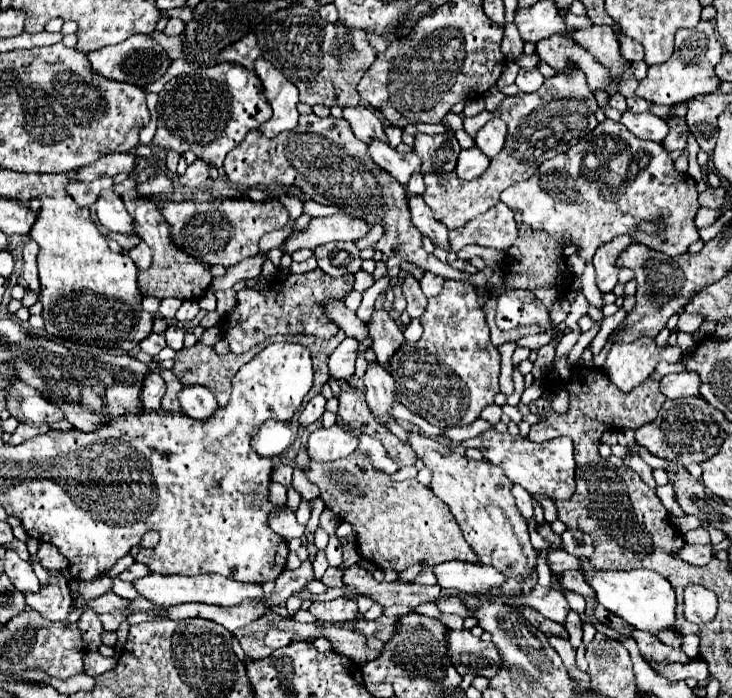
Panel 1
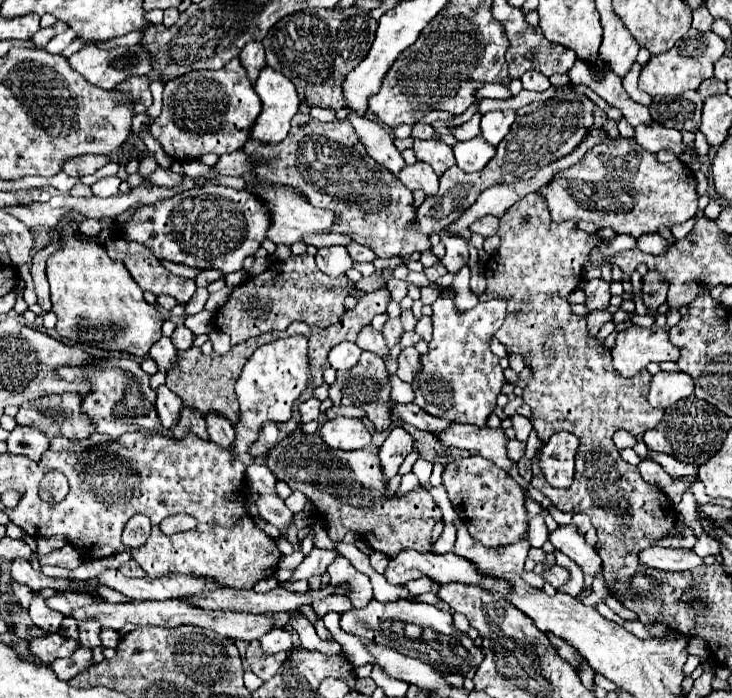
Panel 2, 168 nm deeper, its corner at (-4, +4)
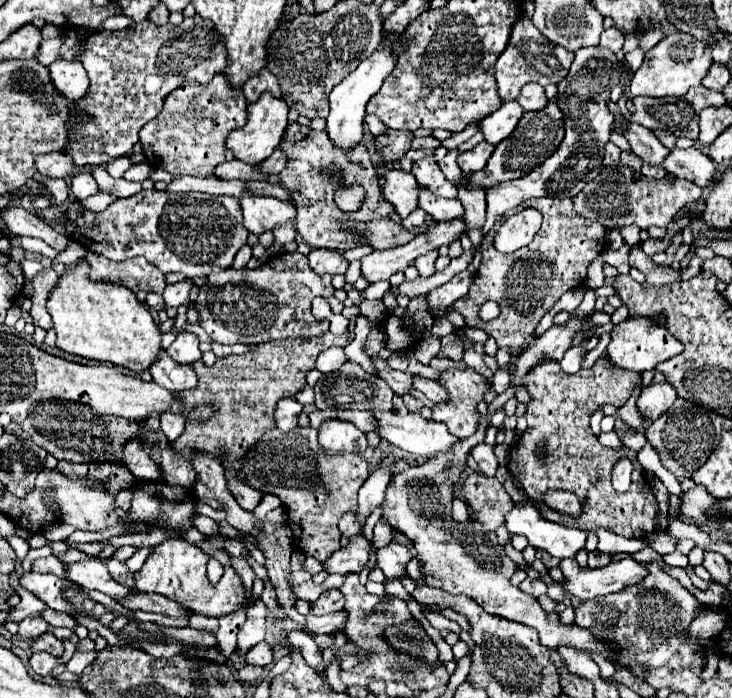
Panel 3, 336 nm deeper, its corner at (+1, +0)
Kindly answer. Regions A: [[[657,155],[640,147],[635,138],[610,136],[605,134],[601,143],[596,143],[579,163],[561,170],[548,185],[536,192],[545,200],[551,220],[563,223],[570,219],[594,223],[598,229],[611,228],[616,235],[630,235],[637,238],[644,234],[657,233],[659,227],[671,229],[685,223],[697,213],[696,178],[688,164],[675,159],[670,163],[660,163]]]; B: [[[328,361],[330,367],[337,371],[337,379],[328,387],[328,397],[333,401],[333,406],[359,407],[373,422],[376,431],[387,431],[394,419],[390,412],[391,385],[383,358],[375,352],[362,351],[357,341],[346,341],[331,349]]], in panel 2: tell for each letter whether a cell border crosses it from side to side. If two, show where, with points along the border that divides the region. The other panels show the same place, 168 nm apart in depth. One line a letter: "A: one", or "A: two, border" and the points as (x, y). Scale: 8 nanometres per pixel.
A: one
B: two, border (362, 351), (358, 360), (351, 368), (337, 372)

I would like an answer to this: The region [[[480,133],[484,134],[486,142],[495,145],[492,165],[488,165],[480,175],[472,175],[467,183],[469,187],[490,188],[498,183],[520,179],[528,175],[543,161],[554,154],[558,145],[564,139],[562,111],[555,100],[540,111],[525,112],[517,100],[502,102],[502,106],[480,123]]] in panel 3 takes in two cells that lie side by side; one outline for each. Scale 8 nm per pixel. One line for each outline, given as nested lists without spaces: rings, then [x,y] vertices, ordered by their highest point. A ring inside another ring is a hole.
[[[517,100],[502,102],[502,106],[480,123],[480,133],[484,134],[486,142],[498,146],[506,137],[514,132],[525,110]]]
[[[550,100],[540,111],[525,112],[517,127],[514,128],[514,132],[495,146],[492,165],[488,165],[480,175],[472,175],[467,185],[471,188],[481,186],[490,188],[498,183],[520,179],[523,175],[530,174],[539,164],[554,154],[564,139],[564,133],[562,111],[555,100]]]

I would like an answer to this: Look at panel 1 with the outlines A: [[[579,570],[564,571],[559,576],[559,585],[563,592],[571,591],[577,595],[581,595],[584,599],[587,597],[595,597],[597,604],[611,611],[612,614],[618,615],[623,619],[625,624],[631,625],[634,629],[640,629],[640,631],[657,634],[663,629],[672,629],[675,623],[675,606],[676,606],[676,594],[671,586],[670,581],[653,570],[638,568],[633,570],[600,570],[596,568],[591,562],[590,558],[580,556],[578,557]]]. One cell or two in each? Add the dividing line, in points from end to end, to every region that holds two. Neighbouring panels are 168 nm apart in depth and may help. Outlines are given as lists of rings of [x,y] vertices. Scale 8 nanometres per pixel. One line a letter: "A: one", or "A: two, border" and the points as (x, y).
A: two, border (579, 569), (587, 583), (595, 596)

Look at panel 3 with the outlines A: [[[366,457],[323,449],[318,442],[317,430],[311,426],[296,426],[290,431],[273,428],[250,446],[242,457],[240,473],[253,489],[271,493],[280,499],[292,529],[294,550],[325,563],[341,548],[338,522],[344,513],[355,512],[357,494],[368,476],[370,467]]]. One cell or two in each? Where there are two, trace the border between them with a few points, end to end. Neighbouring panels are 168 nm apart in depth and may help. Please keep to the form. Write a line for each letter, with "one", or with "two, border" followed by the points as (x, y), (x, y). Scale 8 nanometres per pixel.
A: one

